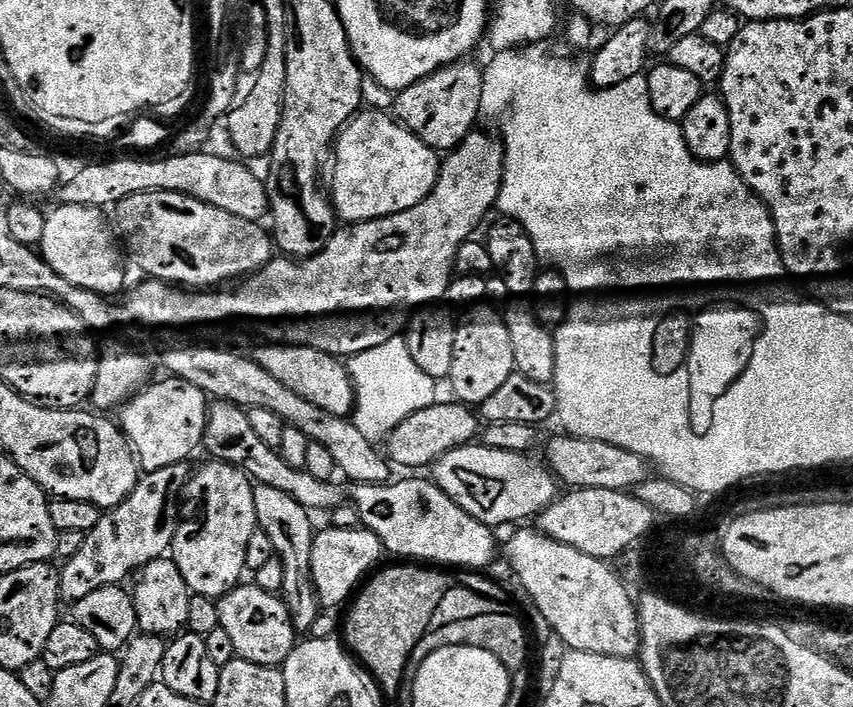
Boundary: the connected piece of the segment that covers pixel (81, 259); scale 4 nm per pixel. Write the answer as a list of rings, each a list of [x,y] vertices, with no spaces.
[[[69,204],[56,206],[53,212],[49,211],[46,215],[46,230],[42,233],[38,251],[50,270],[66,278],[66,282],[79,288],[94,290],[105,298],[112,298],[115,292],[125,291],[126,283],[124,284],[124,268],[120,265],[122,252],[110,227],[109,217],[107,220],[104,216],[107,215],[98,208]]]

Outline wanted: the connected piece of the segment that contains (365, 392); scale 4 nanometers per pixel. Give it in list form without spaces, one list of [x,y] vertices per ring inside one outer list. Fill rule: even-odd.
[[[398,334],[382,342],[382,346],[374,346],[374,350],[366,350],[351,357],[347,365],[356,391],[356,406],[350,419],[370,441],[387,441],[398,422],[406,422],[410,414],[426,410],[426,406],[437,403],[437,381],[432,380],[430,374],[425,374],[419,368],[418,362],[414,362],[410,355],[410,346],[403,335]]]

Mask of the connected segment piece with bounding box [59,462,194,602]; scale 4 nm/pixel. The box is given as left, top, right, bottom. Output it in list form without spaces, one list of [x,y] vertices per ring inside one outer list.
[[[191,463],[162,466],[162,470],[144,472],[134,486],[134,490],[122,501],[117,508],[109,508],[103,513],[94,526],[94,530],[83,533],[80,549],[65,562],[60,573],[60,599],[71,602],[78,598],[86,598],[86,594],[94,594],[94,590],[105,588],[111,584],[120,586],[124,579],[137,570],[145,568],[152,560],[161,559],[171,549],[172,539],[176,533],[176,525],[182,516],[182,497],[184,488],[188,484],[194,471]]]

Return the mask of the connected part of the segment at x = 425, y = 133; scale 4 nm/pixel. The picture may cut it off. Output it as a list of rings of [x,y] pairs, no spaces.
[[[465,58],[457,63],[448,64],[434,74],[414,82],[414,86],[406,86],[401,92],[395,93],[391,106],[395,120],[406,130],[410,130],[415,136],[422,138],[422,142],[426,142],[426,146],[435,148],[437,153],[451,152],[477,127],[476,120],[481,119],[480,103],[482,102],[484,73],[481,65],[471,64],[472,62],[471,59]]]

